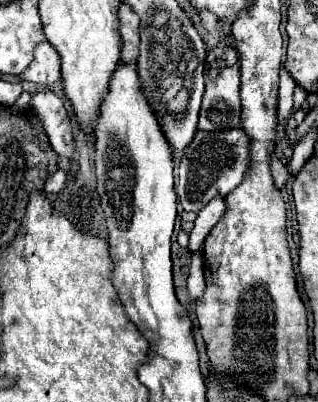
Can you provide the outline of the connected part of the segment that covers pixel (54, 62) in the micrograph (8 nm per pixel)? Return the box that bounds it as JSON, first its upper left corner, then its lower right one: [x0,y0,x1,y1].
[14,44,60,84]

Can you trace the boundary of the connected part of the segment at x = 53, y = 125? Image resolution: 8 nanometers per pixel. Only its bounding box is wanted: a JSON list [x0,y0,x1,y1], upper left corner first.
[30,90,74,158]

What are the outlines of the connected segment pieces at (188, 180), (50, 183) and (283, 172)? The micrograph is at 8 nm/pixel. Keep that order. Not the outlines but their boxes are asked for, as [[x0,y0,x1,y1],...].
[[178,128,250,210],[44,170,66,194],[270,154,288,188]]

